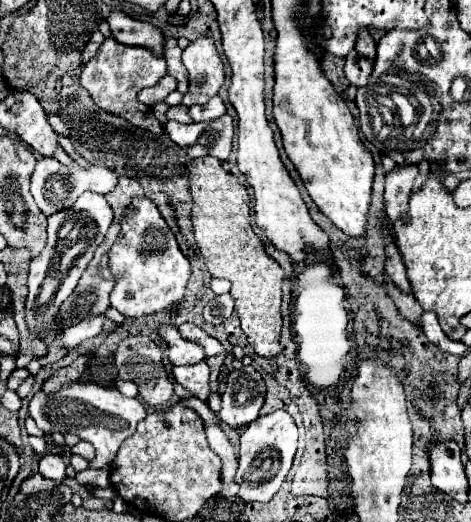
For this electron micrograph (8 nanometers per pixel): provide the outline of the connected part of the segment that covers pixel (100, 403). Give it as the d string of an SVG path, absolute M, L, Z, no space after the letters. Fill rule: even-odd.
M74 383L56 391L54 397L44 397L44 391L38 391L28 403L28 413L46 435L60 431L90 441L96 449L96 457L90 462L93 469L110 467L120 445L134 435L136 425L146 417L146 409L138 399L128 399L118 389L106 389L94 383Z

